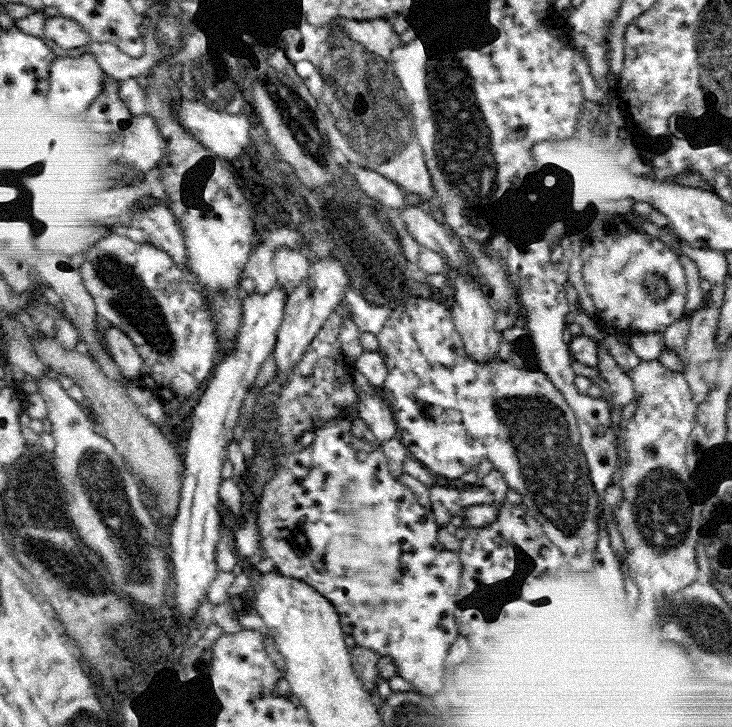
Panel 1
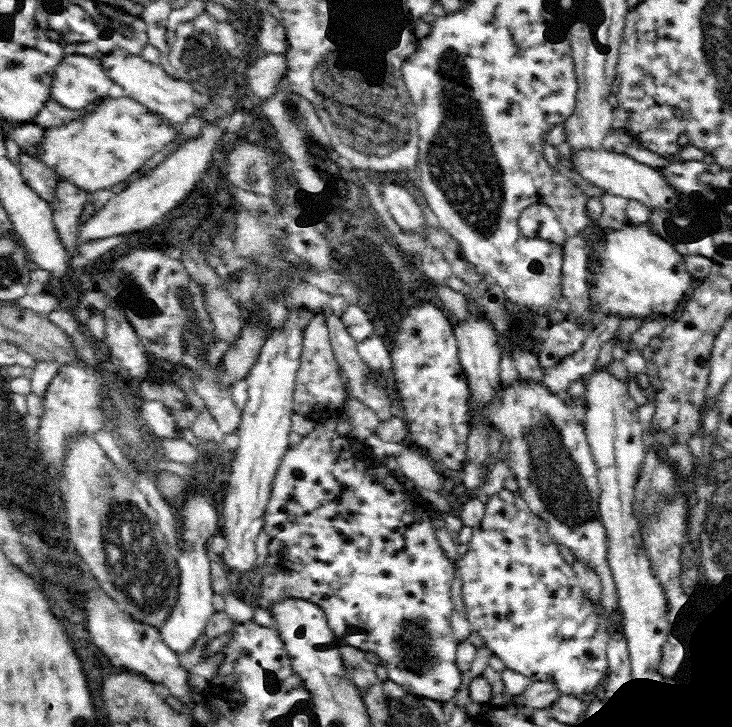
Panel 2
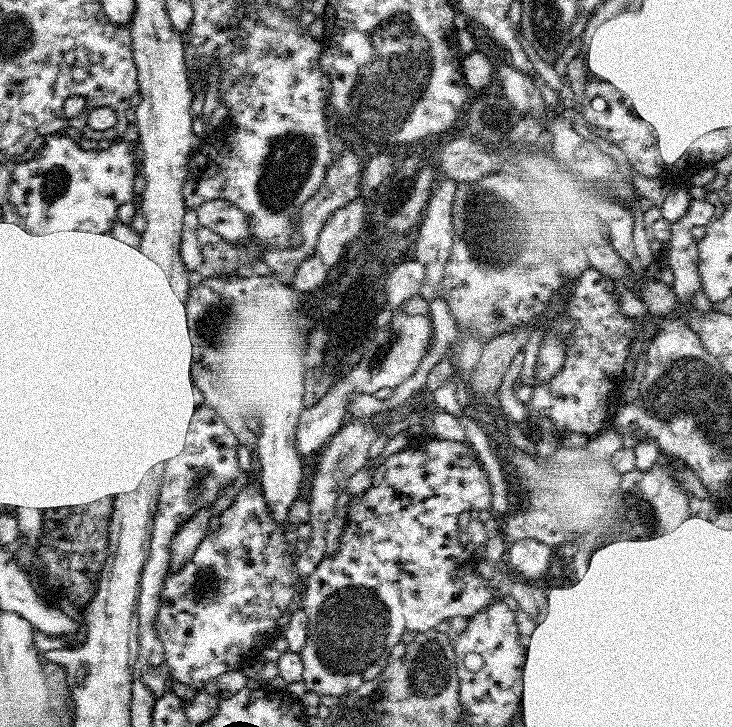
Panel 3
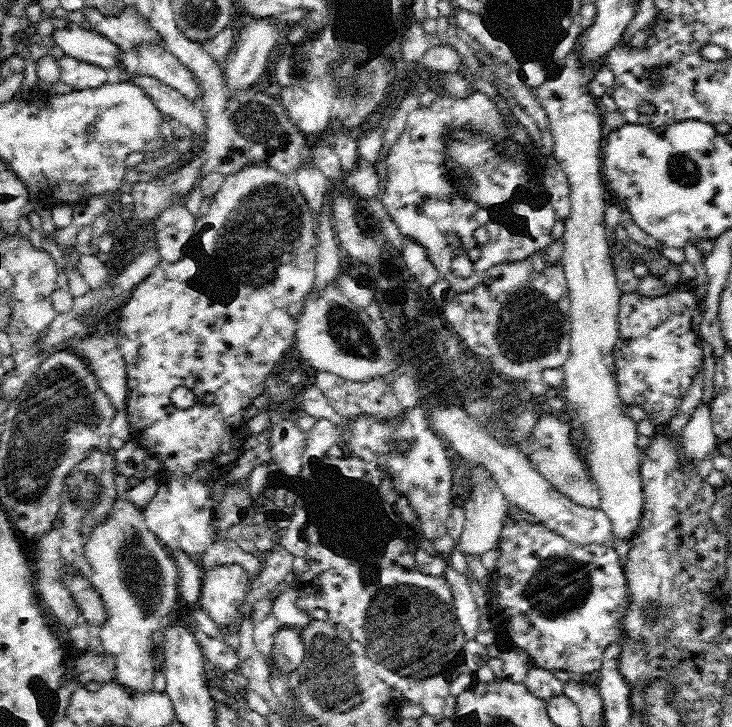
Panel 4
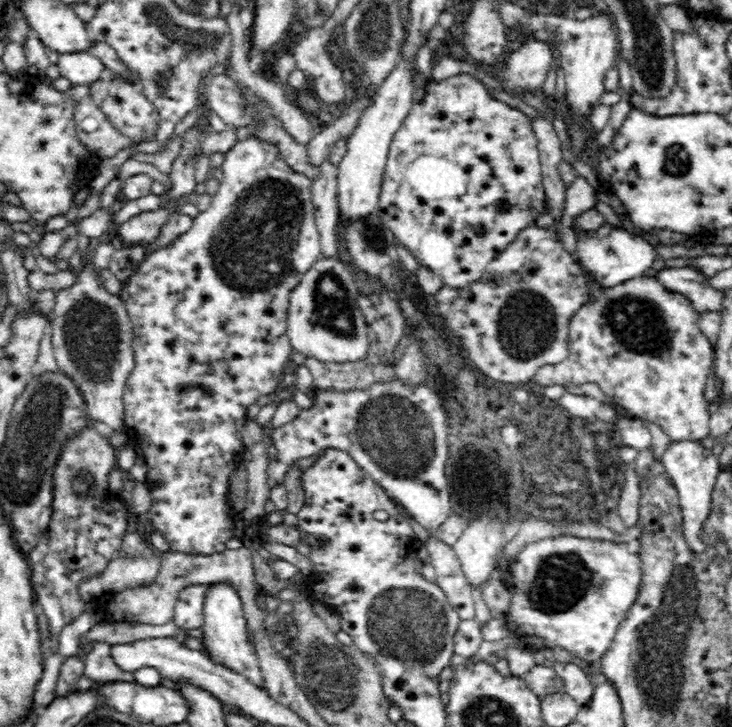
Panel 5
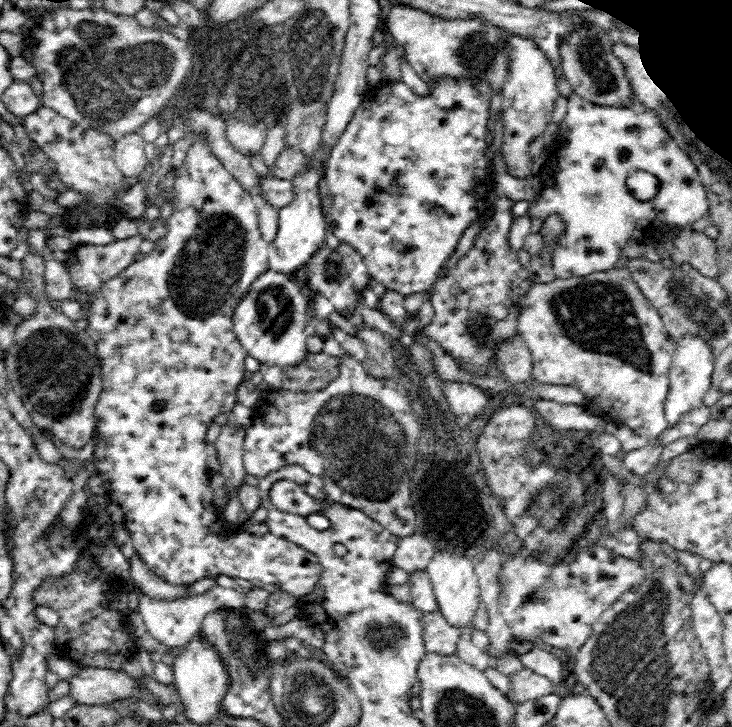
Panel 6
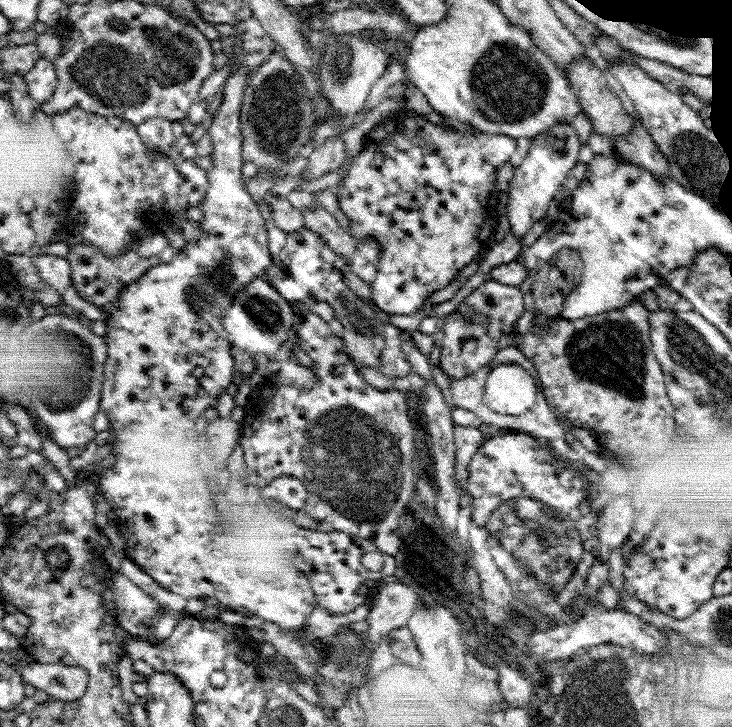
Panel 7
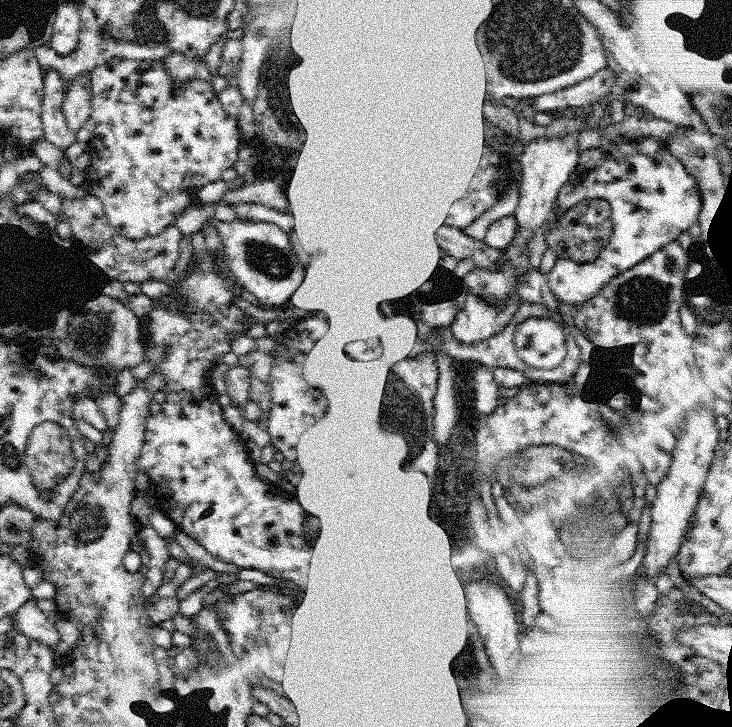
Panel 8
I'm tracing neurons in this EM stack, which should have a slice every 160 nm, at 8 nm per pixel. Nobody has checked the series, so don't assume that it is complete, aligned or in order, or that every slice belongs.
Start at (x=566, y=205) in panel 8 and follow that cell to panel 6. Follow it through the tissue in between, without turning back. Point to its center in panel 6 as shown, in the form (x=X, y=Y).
(x=597, y=147)

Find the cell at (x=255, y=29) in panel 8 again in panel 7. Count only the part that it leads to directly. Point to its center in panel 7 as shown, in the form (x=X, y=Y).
(x=170, y=359)

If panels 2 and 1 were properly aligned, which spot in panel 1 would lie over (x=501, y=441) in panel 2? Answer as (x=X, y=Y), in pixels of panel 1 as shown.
(x=501, y=441)

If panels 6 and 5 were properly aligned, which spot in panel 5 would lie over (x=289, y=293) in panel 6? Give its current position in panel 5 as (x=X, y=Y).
(x=333, y=271)

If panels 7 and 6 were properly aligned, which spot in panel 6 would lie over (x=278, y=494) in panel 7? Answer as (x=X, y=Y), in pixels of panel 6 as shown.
(x=285, y=475)

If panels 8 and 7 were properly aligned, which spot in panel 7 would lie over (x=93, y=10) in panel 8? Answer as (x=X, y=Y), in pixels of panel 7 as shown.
(x=69, y=43)

